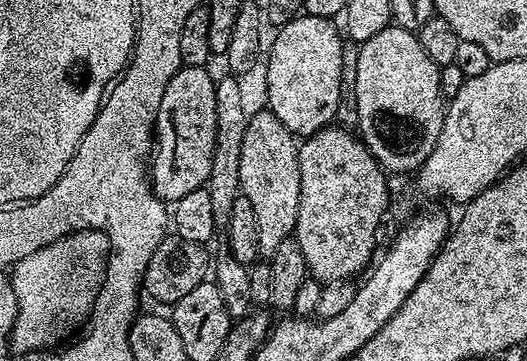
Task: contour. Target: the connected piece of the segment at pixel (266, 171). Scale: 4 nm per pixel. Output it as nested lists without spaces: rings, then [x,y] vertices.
[[[260,109],[260,113],[252,112],[248,116],[245,137],[241,139],[239,192],[253,203],[260,254],[270,255],[295,232],[297,211],[301,207],[300,142],[270,109]]]

